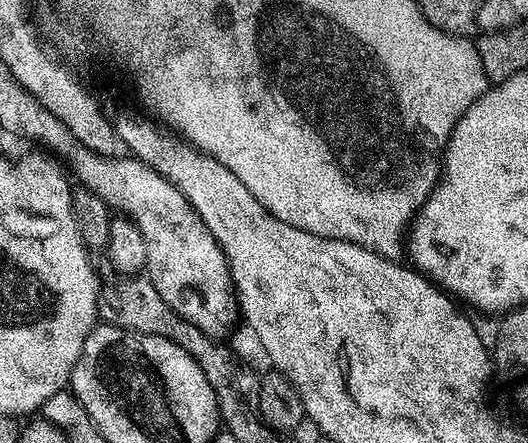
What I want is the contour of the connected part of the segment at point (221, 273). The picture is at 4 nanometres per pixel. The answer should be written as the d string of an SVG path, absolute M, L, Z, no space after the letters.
M77 150L72 163L76 166L79 182L93 191L103 203L107 203L136 220L140 232L144 234L144 242L148 244L148 258L146 260L147 278L156 287L156 292L184 319L198 325L207 335L224 337L232 327L232 318L237 318L238 304L232 285L232 274L228 268L226 257L222 249L216 244L216 239L206 229L202 217L186 201L186 197L170 181L166 181L154 169L150 169L141 159L127 157L108 158L96 152Z

